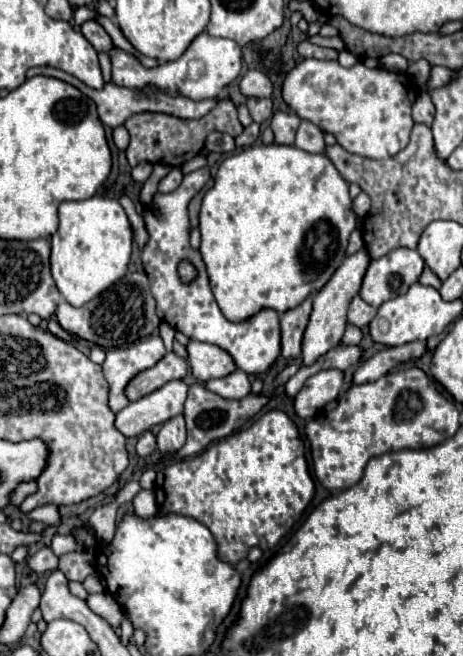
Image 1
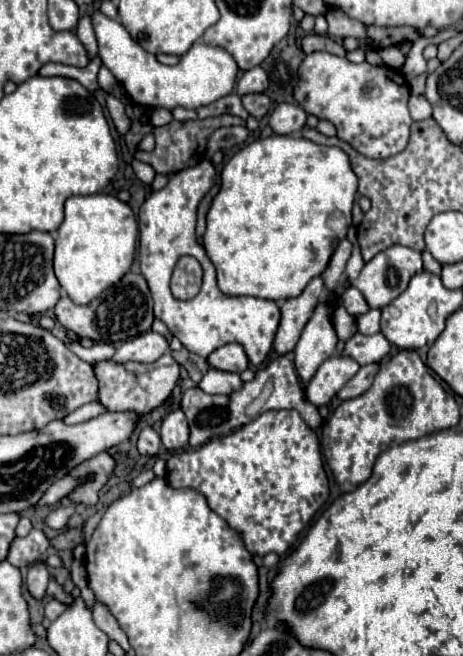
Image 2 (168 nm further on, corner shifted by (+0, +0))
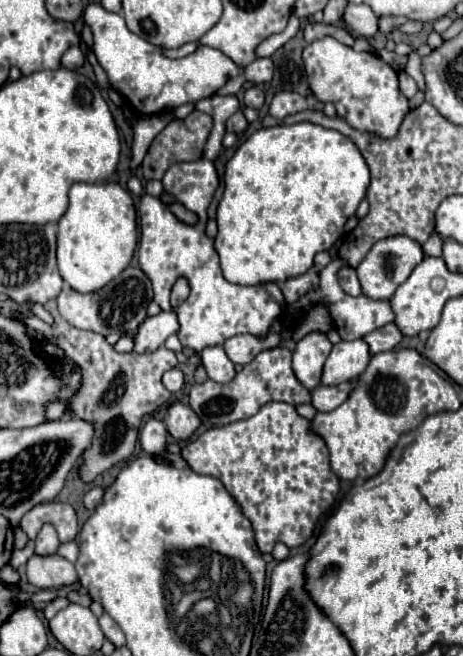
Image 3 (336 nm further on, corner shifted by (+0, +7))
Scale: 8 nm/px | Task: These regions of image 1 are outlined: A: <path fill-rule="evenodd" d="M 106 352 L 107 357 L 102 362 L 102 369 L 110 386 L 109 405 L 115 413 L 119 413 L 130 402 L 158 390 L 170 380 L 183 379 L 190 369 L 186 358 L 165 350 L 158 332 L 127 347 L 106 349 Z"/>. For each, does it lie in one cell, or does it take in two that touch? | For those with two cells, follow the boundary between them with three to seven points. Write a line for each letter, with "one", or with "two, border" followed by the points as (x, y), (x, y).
A: two, border (166, 351), (153, 365), (141, 371), (126, 385), (125, 395), (130, 401)

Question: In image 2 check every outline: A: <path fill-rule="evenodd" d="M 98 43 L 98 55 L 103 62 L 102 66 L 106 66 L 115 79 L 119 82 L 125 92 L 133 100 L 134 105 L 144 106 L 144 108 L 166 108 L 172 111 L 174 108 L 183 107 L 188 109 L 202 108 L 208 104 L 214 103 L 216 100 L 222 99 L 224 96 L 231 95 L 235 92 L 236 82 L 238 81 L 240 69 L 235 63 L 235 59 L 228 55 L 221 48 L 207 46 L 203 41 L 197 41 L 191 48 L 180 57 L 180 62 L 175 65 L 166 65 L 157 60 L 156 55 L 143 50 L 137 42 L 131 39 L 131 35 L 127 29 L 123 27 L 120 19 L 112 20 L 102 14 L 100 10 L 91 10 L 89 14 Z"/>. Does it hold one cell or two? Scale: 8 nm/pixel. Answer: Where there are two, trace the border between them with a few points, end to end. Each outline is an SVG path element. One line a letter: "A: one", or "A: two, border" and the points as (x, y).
A: one

